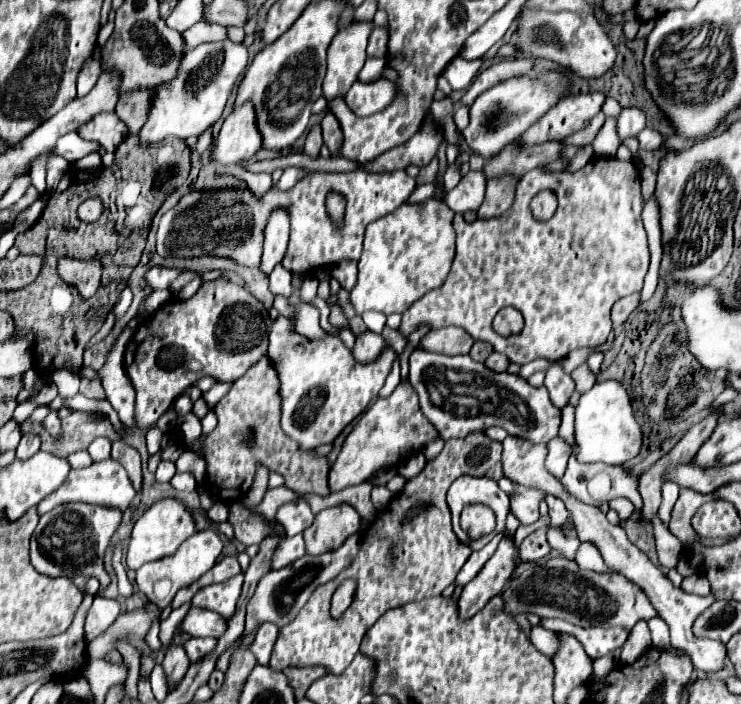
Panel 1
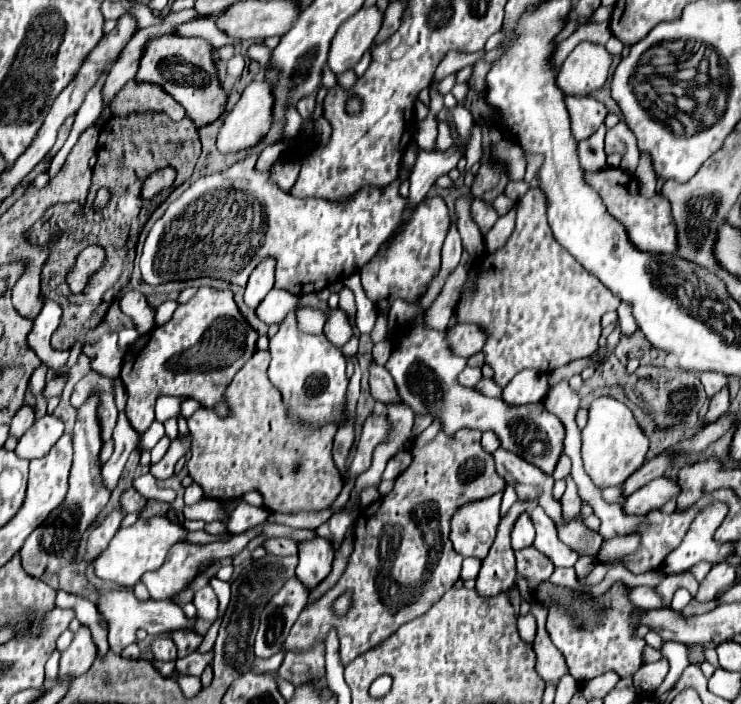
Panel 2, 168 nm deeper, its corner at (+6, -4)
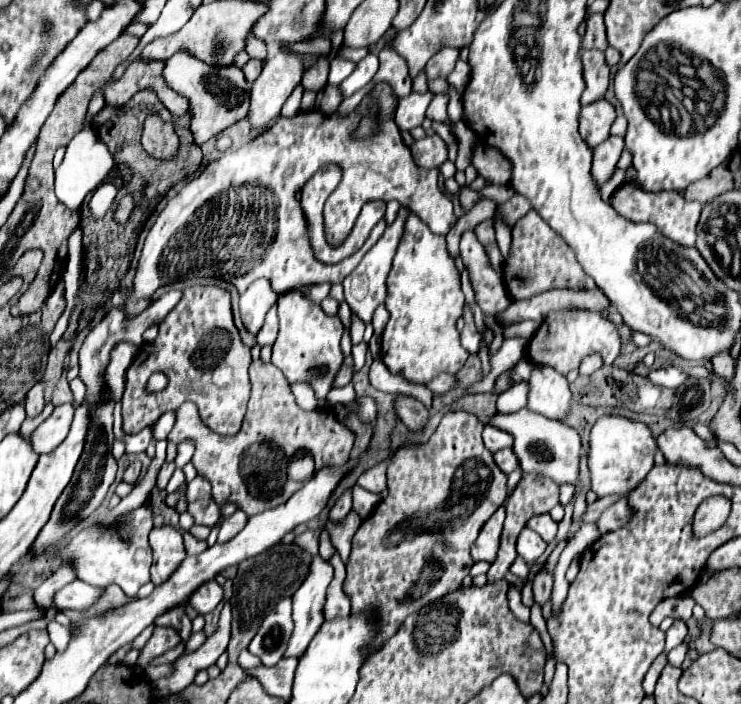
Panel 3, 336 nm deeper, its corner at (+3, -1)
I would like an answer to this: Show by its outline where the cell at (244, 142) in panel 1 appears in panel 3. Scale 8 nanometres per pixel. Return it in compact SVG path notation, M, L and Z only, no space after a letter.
M279 48L269 50L267 62L265 62L259 78L251 86L251 104L249 104L249 114L247 114L251 128L263 128L263 126L271 124L275 118L279 118L283 102L293 92L293 88L299 84L301 76L303 76L303 64L299 58L287 56L287 54L279 52Z

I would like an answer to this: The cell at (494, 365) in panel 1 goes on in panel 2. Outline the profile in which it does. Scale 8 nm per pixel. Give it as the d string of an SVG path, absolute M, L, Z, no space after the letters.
M466 367L462 371L462 375L458 375L458 383L462 383L464 387L474 387L482 377L482 369L478 367Z

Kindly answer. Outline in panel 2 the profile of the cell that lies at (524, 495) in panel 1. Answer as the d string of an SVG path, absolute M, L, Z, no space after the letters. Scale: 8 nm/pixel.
M522 515L512 531L512 549L520 551L522 547L530 547L534 543L534 525L528 515Z

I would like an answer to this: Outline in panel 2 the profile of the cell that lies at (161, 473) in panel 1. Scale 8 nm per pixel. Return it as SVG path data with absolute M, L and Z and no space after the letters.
M146 473L138 479L132 481L132 487L147 500L159 500L171 503L176 498L176 492L171 489L159 489L156 485L156 479L152 477L152 473Z

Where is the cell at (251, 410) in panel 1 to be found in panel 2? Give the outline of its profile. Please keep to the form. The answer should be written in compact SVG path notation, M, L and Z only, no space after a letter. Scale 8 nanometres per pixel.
M256 351L236 373L226 389L226 403L230 407L226 419L204 407L188 419L192 435L188 473L210 499L230 501L248 491L258 491L268 511L328 509L342 491L340 473L332 461L332 441L338 427L328 423L318 431L302 431L298 419L286 415L282 393L266 375L268 363L270 353Z

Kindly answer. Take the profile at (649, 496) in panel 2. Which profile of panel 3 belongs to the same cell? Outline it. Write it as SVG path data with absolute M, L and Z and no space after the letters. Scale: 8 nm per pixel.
M623 498L623 500L619 500L617 504L613 504L611 508L607 508L607 510L603 512L603 516L597 520L597 526L599 526L601 534L605 534L605 532L619 530L619 528L625 526L631 518L633 518L633 508L629 506L627 498Z

